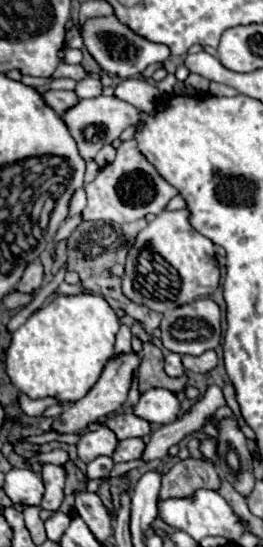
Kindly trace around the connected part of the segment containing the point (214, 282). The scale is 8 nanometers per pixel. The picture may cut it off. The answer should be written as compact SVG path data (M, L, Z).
M178 209L178 211L162 211L156 215L154 221L150 221L142 231L140 239L134 239L136 251L140 247L150 247L150 251L156 251L176 267L176 275L180 275L180 291L176 291L176 303L186 305L198 297L214 293L214 289L220 283L220 267L216 261L214 253L214 243L200 235L188 221L188 209Z

